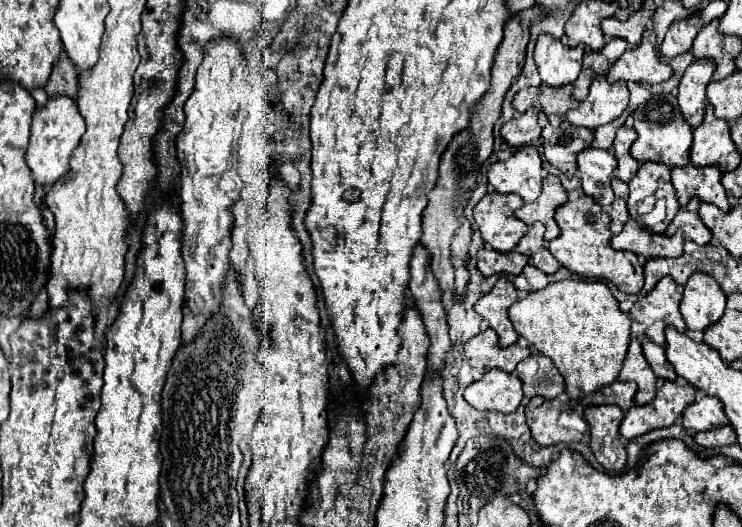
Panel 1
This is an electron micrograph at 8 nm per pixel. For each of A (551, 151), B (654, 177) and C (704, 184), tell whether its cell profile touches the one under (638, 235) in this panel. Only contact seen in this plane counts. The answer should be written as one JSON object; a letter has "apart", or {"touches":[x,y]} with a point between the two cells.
{"A":"apart","B":{"touches":[645,228]},"C":"apart"}

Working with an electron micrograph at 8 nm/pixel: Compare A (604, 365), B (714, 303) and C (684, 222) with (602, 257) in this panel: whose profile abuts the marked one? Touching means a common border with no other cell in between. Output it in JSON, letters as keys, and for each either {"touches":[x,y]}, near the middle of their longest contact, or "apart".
{"A":{"touches":[595,279]},"B":"apart","C":"apart"}

